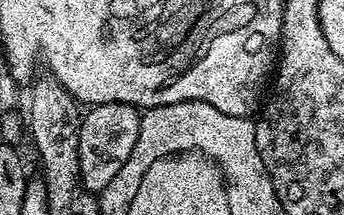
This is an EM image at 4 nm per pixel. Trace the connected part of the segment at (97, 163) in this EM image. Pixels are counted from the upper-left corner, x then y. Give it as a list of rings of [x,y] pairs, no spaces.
[[[127,103],[94,105],[82,116],[78,145],[79,171],[82,183],[90,193],[97,195],[104,191],[111,179],[119,175],[123,163],[131,159],[131,151],[135,151],[135,143],[139,139],[142,116],[142,110]]]

